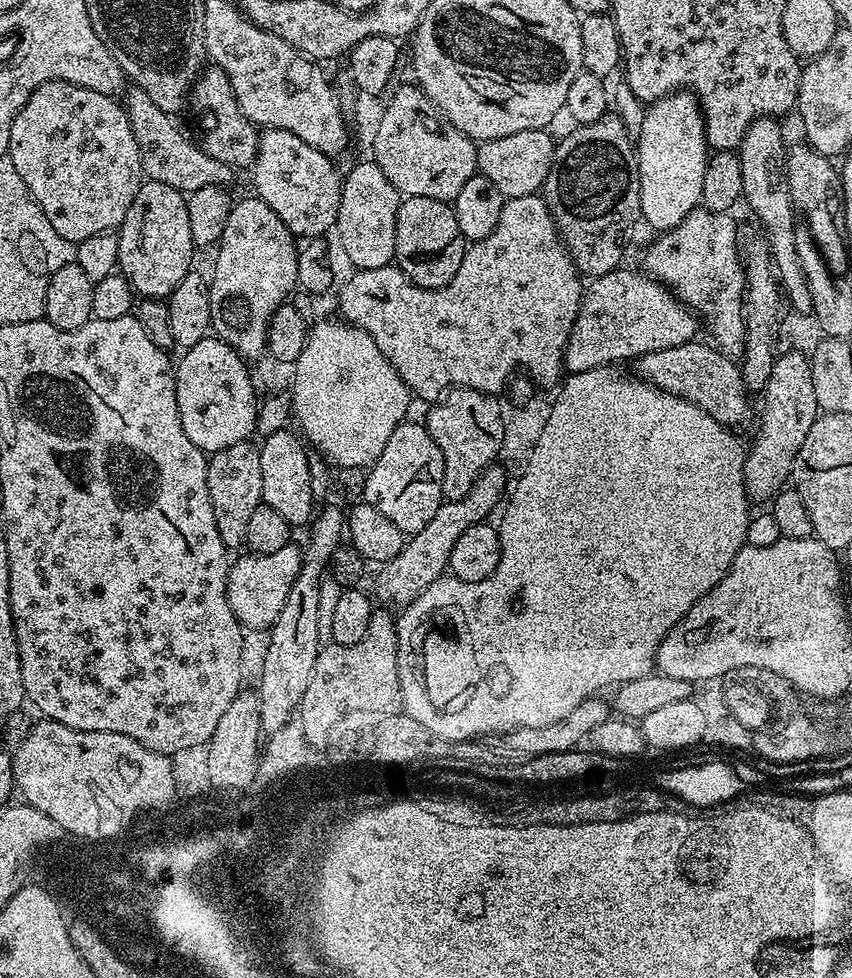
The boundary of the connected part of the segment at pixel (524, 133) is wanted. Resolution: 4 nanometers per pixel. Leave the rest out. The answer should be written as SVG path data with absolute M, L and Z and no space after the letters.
M543 128L522 130L518 134L506 134L502 138L483 141L476 149L476 170L509 200L523 196L535 196L544 187L546 174L550 174L554 140Z

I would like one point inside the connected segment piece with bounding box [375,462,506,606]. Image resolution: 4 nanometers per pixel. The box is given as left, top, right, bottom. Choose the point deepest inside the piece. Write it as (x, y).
(424, 558)

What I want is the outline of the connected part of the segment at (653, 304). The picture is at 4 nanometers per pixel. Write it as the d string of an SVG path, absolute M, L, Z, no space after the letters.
M621 266L595 277L589 283L592 285L583 289L580 309L564 350L564 367L569 373L624 362L620 360L632 362L642 354L682 346L697 339L696 313L669 288L640 272L631 272L627 266Z

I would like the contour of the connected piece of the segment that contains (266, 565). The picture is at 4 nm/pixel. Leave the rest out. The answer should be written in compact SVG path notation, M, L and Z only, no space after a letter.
M290 542L282 546L282 550L274 550L274 554L243 554L235 561L231 561L227 579L224 582L224 594L228 599L228 606L232 611L236 623L248 628L271 629L272 623L278 618L290 592L290 586L300 573L299 547Z

